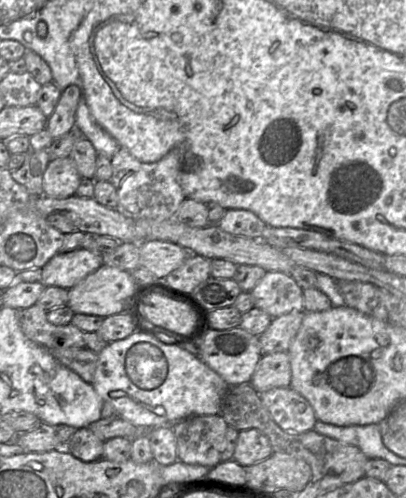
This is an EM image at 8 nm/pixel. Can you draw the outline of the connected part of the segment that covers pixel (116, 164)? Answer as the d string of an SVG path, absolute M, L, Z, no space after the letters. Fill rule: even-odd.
M175 146L157 162L144 163L137 160L125 148L120 147L111 158L110 182L118 195L118 208L132 217L155 220L174 218L185 195L180 185L183 147Z

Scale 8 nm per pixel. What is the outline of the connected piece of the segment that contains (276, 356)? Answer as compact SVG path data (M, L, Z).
M287 352L262 355L250 381L259 393L273 388L289 387L290 382L291 368Z

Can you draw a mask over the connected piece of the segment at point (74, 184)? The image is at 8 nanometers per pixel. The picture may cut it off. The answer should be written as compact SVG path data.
M69 157L50 160L43 176L43 194L64 199L76 194L81 176L73 159Z

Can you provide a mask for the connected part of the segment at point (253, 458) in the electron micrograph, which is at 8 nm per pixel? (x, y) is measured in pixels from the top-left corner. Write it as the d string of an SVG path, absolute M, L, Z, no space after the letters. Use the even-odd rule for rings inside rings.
M258 429L239 431L233 460L242 467L249 467L263 461L273 454L268 437Z

